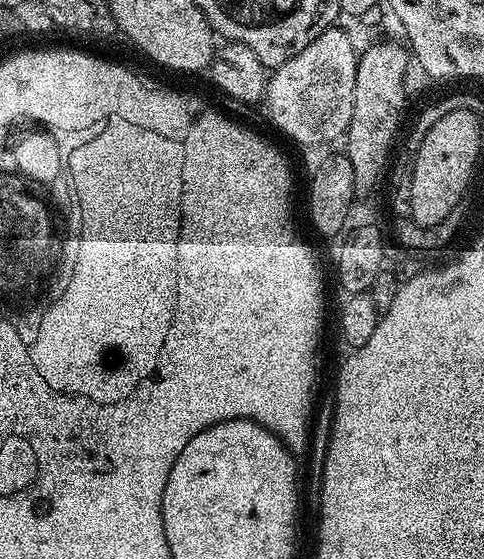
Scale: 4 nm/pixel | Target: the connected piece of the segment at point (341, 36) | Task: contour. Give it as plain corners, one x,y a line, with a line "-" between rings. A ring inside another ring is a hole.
329,26
298,55
276,66
273,71
275,75
272,74
267,81
267,94
263,101
267,103
272,123
291,140
307,147
340,140
349,129
355,101
355,71
359,51
355,49
350,35
338,27

